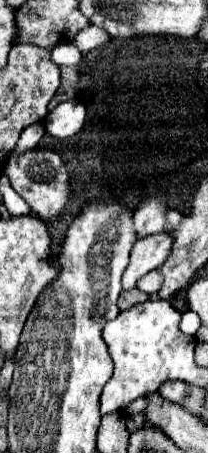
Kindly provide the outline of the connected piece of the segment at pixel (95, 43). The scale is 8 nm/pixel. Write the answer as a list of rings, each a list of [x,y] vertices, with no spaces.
[[[88,25],[86,29],[82,29],[78,33],[78,37],[72,39],[72,43],[82,51],[82,53],[88,53],[96,47],[102,47],[106,41],[110,41],[110,35],[104,31],[104,29],[98,29],[96,25]]]

